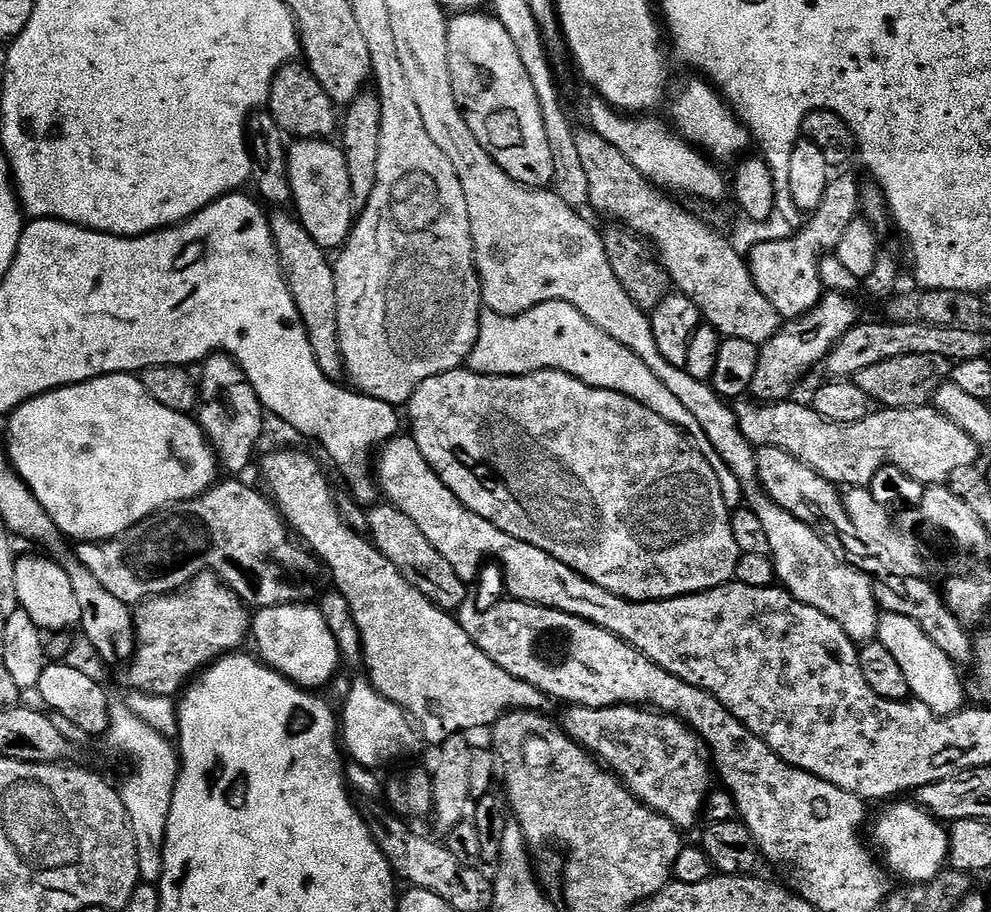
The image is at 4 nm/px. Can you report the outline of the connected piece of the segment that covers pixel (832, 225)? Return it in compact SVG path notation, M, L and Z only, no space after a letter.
M833 175L826 186L826 194L822 198L820 207L807 217L808 225L801 232L799 229L795 234L778 242L762 242L762 246L754 246L754 250L746 253L748 268L752 272L758 290L762 290L766 302L770 302L770 306L774 306L774 310L778 310L778 314L785 321L796 320L820 304L826 292L820 277L820 257L835 253L838 242L842 242L842 234L846 234L853 220L857 219L861 211L861 185L861 181L856 181L852 176Z

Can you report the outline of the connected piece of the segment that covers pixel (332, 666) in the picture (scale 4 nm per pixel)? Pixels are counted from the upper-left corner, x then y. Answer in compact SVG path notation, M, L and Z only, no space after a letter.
M315 603L279 604L259 609L252 616L250 636L260 647L259 659L301 688L320 690L342 668L338 642L334 642L334 634L330 634L330 626L326 626L326 618Z

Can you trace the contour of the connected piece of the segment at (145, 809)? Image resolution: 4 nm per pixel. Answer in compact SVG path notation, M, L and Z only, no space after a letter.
M135 690L127 694L129 695L129 709L118 702L112 704L106 741L108 740L109 746L118 755L132 760L132 773L125 778L124 785L119 785L118 791L126 806L130 826L134 830L134 846L138 846L138 870L141 881L156 886L159 885L164 873L166 830L170 822L170 806L174 802L176 780L180 777L181 759L177 745L173 741L171 744L164 737L177 735L176 710L178 704L170 696L146 694Z

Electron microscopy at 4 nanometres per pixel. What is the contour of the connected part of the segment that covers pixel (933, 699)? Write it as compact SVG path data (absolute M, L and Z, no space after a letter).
M884 612L876 634L878 643L886 646L886 650L894 654L898 666L902 666L906 673L909 693L919 703L925 704L935 716L952 716L965 707L966 684L965 681L964 684L960 681L961 669L952 663L946 653L938 650L934 642L930 642L926 634L922 634L922 626L918 626L918 622L910 622L910 618L902 614Z

